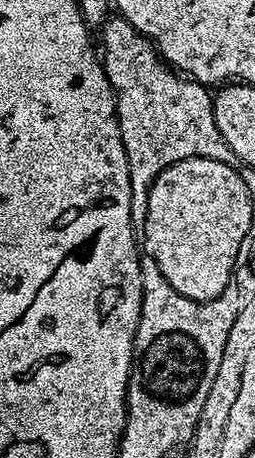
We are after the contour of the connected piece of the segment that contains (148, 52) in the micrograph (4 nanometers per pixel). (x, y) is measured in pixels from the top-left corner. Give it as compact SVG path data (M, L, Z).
M109 18L106 19L100 32L99 44L103 49L105 73L111 82L113 92L117 95L117 125L121 131L123 146L127 150L129 184L133 187L132 200L129 203L130 216L134 223L141 224L144 223L148 212L148 202L143 202L143 196L149 196L149 192L141 192L141 184L151 187L157 176L164 171L165 160L179 163L183 159L202 156L205 159L218 159L219 162L236 165L238 158L231 150L231 146L223 142L223 134L219 134L219 126L215 124L213 113L213 96L206 85L170 68L161 59L157 45L150 42L143 34L139 34L139 30L131 26L131 22L120 18Z

